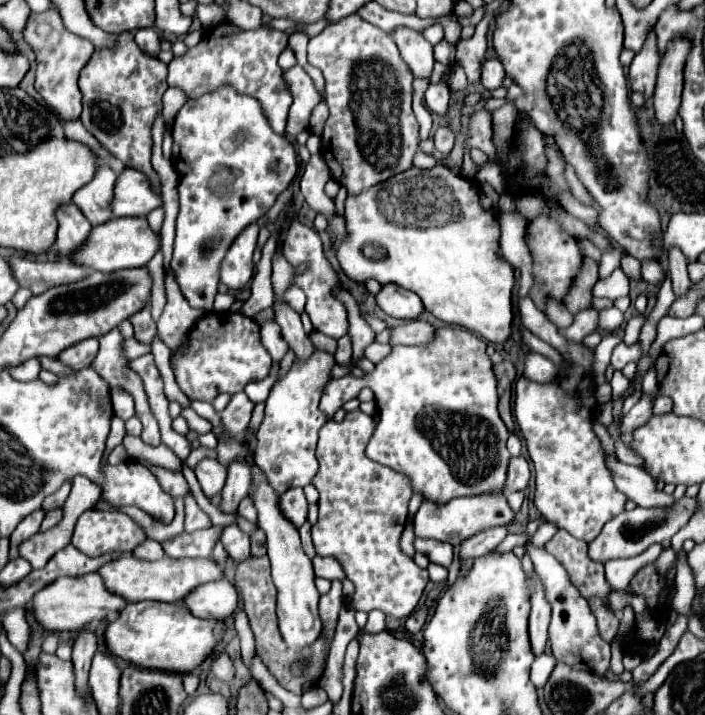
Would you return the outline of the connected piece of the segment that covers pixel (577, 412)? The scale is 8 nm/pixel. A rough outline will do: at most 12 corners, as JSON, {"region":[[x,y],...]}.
{"region":[[530,297],[526,329],[574,361],[516,383],[536,469],[534,505],[594,539],[624,511],[600,441],[592,351],[562,339]]}

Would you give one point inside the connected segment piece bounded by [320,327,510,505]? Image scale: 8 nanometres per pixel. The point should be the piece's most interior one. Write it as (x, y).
(439, 425)

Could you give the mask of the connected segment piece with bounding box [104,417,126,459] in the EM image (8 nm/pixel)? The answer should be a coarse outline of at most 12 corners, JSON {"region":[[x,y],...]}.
{"region":[[118,417],[112,419],[112,431],[108,435],[108,453],[118,443],[122,443],[126,435],[124,423]]}

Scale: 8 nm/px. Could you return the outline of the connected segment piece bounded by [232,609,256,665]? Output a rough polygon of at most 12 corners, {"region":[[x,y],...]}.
{"region":[[242,609],[234,615],[234,627],[248,665],[254,649],[254,637],[248,617]]}

